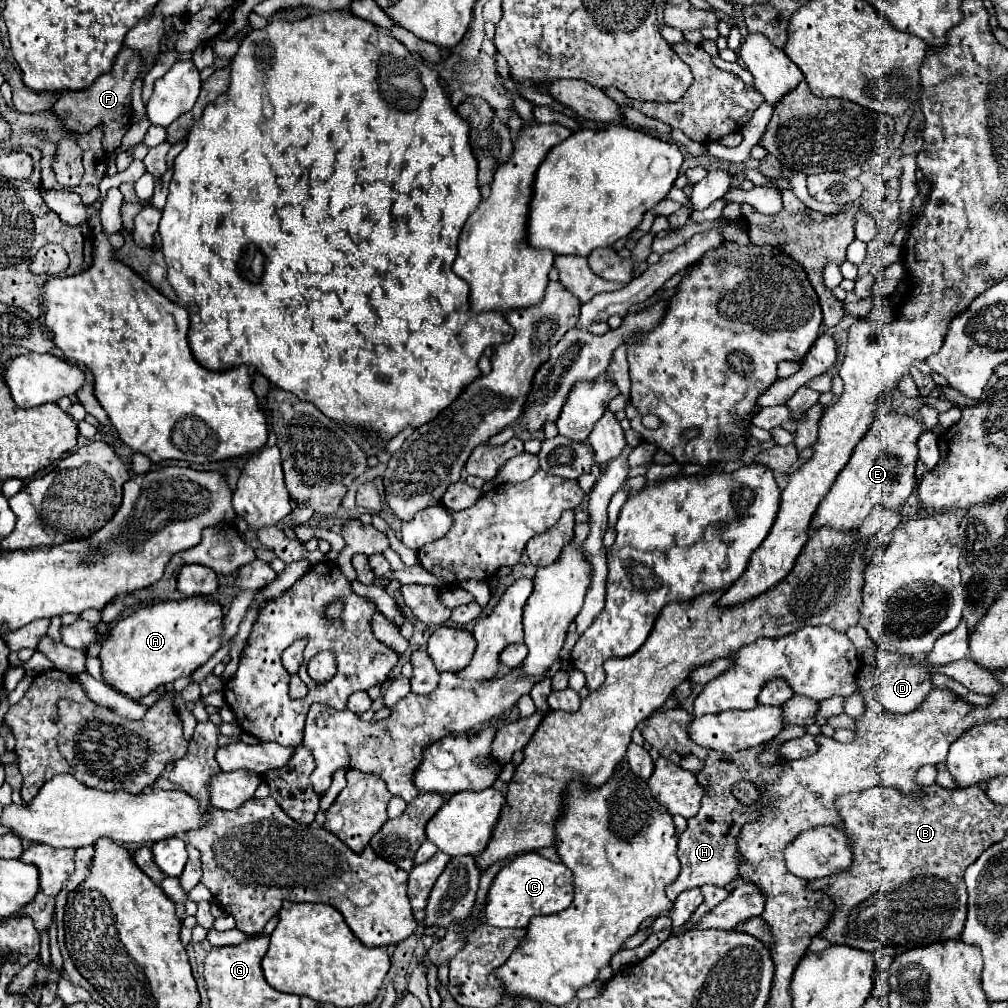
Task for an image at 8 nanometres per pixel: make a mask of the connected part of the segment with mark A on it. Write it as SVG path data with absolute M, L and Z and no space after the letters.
M191 595L179 601L161 601L141 607L133 615L121 619L105 641L99 655L103 661L103 681L131 699L139 699L159 685L189 677L207 663L221 647L221 635L223 609L217 599Z

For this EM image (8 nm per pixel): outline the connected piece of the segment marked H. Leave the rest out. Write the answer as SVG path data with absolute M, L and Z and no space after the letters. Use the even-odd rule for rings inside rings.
M751 747L745 751L721 755L717 751L709 751L709 759L703 771L697 773L697 781L703 787L705 795L701 799L701 809L697 815L687 819L687 829L679 835L679 861L681 861L681 873L679 877L667 887L667 897L675 901L675 897L687 889L703 887L703 885L717 885L727 887L739 877L739 867L745 863L737 851L737 835L741 833L741 827L749 821L757 821L763 815L763 809L773 807L767 795L767 785L773 785L783 771L783 765L787 761L777 759L771 767L763 767L759 763L759 757L763 755L765 747ZM737 781L749 781L757 787L759 799L751 805L743 805L735 799L731 785Z

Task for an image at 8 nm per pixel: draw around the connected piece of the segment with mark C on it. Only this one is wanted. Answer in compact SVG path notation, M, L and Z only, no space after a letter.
M537 853L517 855L493 879L487 895L485 923L493 927L527 927L535 915L551 915L573 903L573 875L563 863L553 863Z

